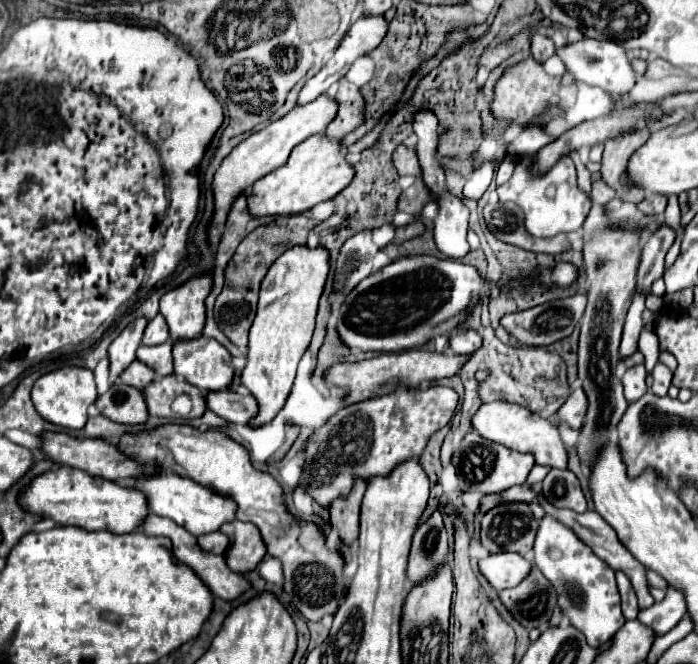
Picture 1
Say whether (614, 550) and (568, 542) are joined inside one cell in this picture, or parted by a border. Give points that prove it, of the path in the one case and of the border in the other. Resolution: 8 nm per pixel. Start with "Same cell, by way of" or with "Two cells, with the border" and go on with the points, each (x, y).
Two cells, with the border (547, 515), (555, 517), (567, 528), (570, 528), (601, 560), (604, 560), (616, 571)

